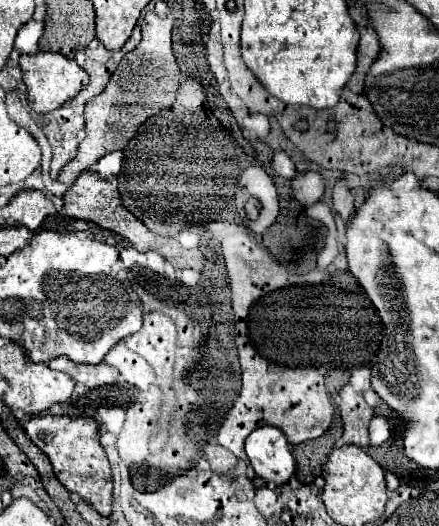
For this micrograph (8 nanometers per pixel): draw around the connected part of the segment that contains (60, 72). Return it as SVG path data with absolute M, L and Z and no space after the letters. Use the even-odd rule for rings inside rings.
M38 51L34 55L20 55L20 69L28 89L28 103L36 113L48 113L58 109L62 103L74 99L80 89L88 85L88 73L78 67L78 63L62 53L44 53Z

